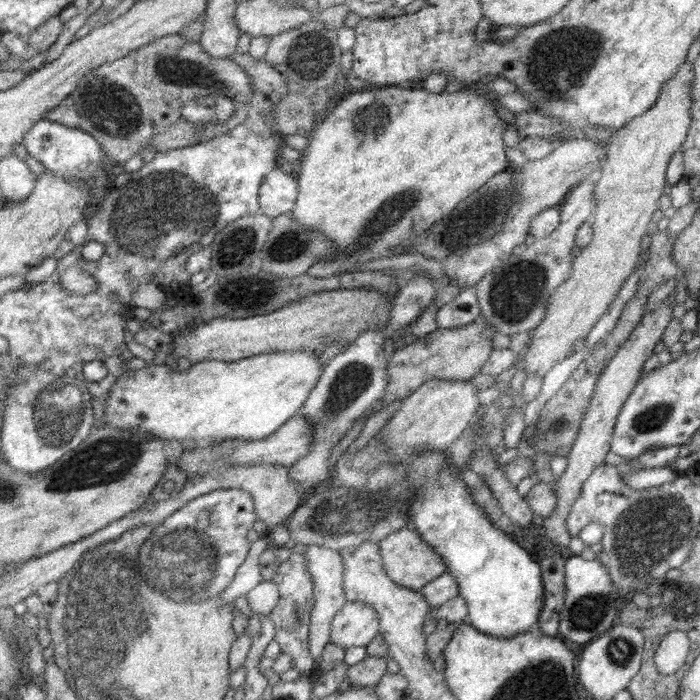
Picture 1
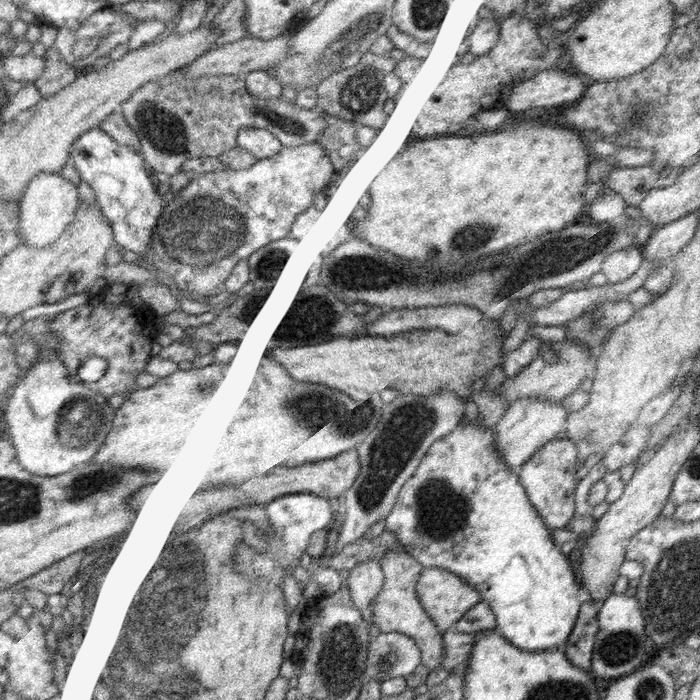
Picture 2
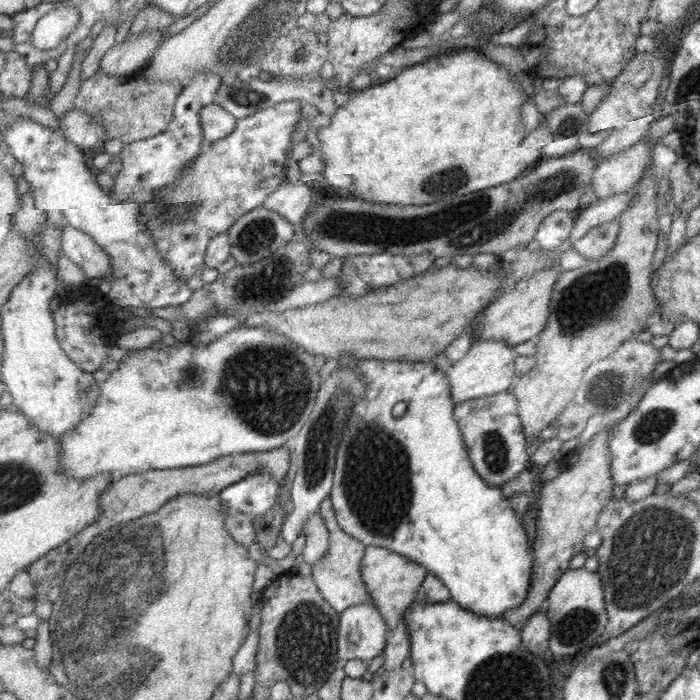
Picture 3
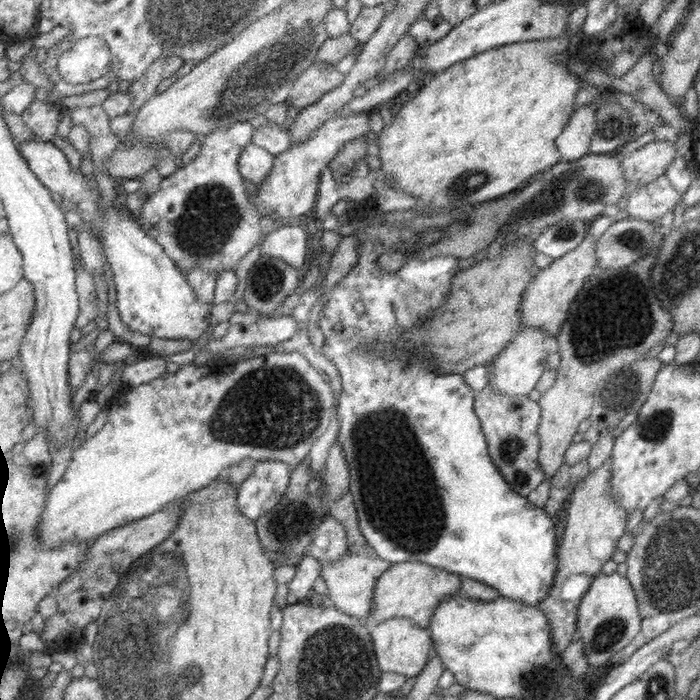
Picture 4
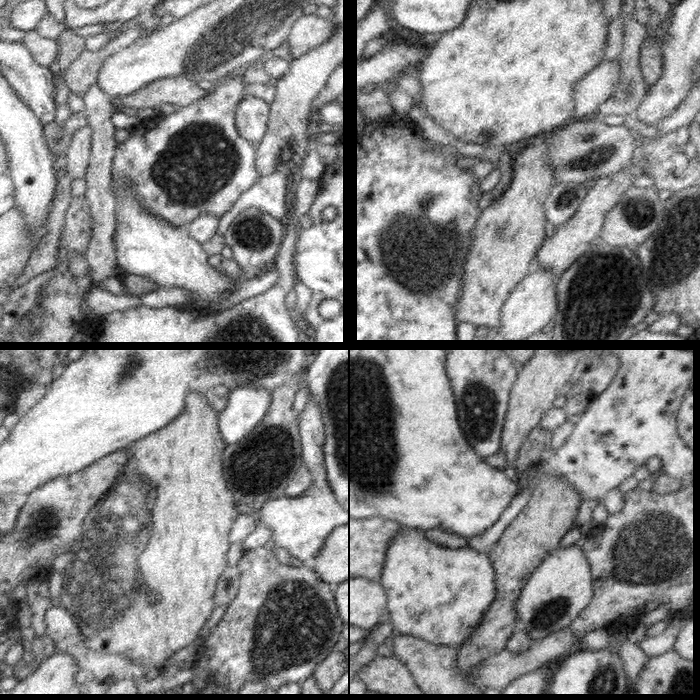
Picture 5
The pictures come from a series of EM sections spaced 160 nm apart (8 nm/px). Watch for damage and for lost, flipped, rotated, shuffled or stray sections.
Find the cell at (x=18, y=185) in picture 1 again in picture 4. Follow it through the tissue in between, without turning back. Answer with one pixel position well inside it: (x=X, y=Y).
(x=2, y=263)

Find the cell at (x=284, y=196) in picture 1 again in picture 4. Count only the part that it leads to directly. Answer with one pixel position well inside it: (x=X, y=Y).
(x=288, y=243)

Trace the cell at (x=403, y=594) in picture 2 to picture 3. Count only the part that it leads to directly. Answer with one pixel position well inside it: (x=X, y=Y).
(x=338, y=577)

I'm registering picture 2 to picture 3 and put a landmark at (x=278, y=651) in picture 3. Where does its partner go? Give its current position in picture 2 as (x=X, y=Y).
(x=308, y=676)

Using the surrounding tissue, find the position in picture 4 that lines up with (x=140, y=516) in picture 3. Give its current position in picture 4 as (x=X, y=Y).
(x=160, y=547)

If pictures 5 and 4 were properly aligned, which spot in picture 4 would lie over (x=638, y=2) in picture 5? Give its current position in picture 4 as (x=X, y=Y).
(x=622, y=37)

